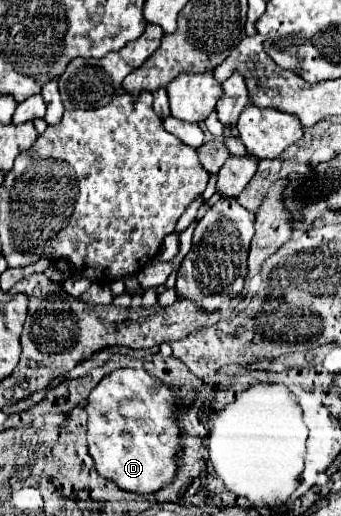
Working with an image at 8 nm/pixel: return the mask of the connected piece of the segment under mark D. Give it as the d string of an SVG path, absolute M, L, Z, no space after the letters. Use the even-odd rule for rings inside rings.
M115 370L109 376L105 376L97 388L87 396L85 412L87 412L87 442L89 442L89 454L95 460L97 472L115 482L121 490L137 492L137 494L153 494L159 492L163 486L171 484L179 470L179 454L183 450L181 444L181 428L177 424L179 420L179 406L191 406L195 404L197 396L189 394L185 398L175 396L175 392L169 390L167 384L163 384L159 378L151 376L145 370Z

